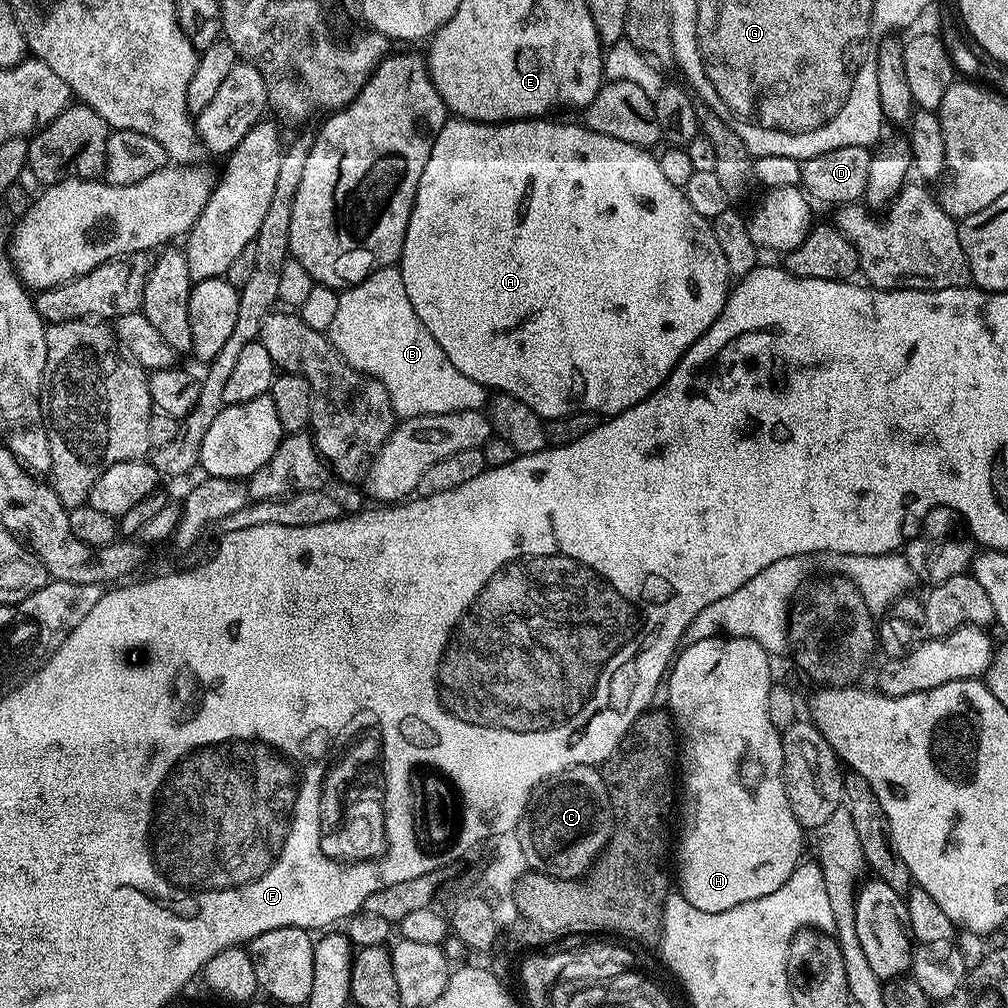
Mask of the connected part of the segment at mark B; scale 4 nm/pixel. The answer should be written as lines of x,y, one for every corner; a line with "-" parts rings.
399,267
378,270
337,295
330,339
340,357
350,367
358,370
363,376
373,376
375,380
382,382
382,386
386,386
397,417
409,420
415,416
474,412
483,409
489,403
489,389
466,378
466,374
462,374
462,370
458,370
458,366
454,366
454,362
446,358
442,346
434,342
430,330
422,326
418,314
414,314
414,306
410,306
410,298
406,298
406,286
402,282

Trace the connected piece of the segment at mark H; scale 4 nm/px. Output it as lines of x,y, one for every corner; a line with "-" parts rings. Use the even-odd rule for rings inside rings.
711,636
710,638
702,638
693,644
685,643
679,649
678,655
673,659
670,665
670,671
666,677
666,687
668,690
668,699
666,701
667,711
672,717
676,739
678,741
678,780
684,783
684,817
680,820
680,845
674,848
674,880
678,885
680,895
686,898
686,902
690,902
690,906
694,906
694,910
699,912
709,912
710,914
718,914
722,910
730,910
734,906
742,906
742,902
752,902
754,898
766,898
766,894
774,894
774,890
778,890
778,886
782,886
782,882
786,882
786,878
790,878
790,874
794,874
794,870
801,864
804,852
804,836
805,829
801,828
798,818
794,814
794,810
790,806
790,798
786,794
786,786
784,785
784,742
782,739
781,729
774,726
774,722
770,722
770,713
766,702
770,702
770,690
774,683
772,677
772,664
770,661
770,653
764,649
758,642
754,642
750,638
742,638
741,636

